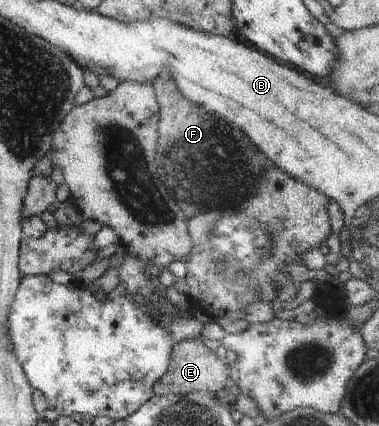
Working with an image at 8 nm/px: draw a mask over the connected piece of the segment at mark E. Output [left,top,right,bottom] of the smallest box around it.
[154,336,229,395]

